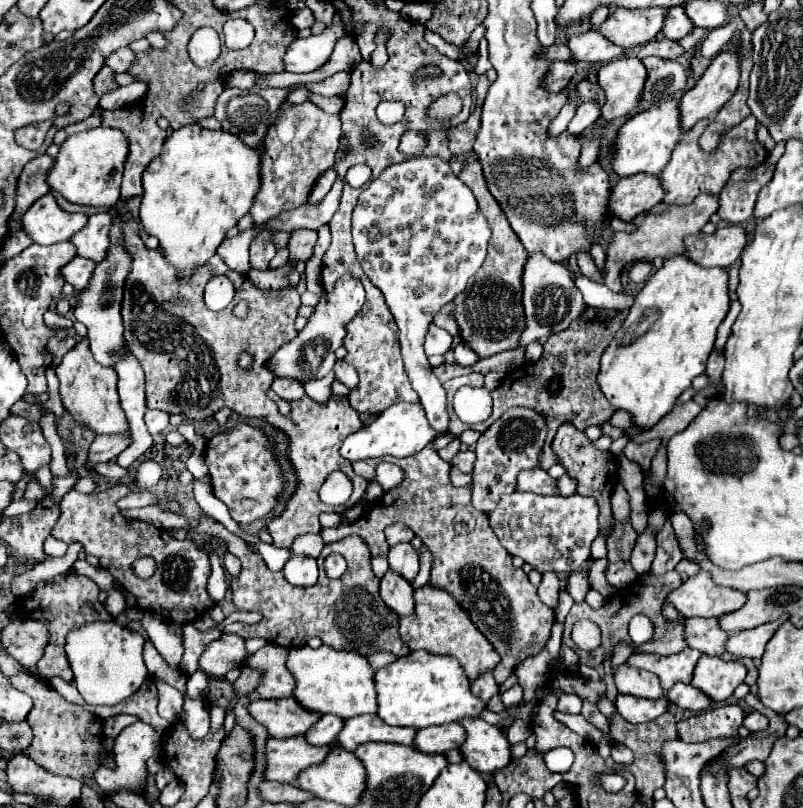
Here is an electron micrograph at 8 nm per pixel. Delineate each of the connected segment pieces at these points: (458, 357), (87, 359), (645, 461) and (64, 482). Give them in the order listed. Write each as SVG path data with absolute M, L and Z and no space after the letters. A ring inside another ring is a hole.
M459 343L455 349L453 349L453 353L455 353L455 361L459 363L459 365L473 365L475 361L479 361L479 357L477 357L477 353L473 353L467 345L463 345L463 343Z
M87 337L77 341L77 345L63 357L55 372L60 382L59 393L63 407L71 411L77 421L85 423L95 433L123 433L127 429L125 413L119 407L117 397L117 373L113 367L99 365L93 359Z
M651 439L651 441L647 441L647 443L633 443L633 441L631 441L631 443L625 445L623 453L625 453L631 461L639 463L641 469L643 469L643 473L647 473L649 465L651 465L651 459L653 459L653 455L657 453L659 445L661 445L661 439Z
M71 471L69 479L55 479L55 491L53 491L53 499L59 503L59 501L63 499L63 495L65 495L67 491L71 491L71 489L73 489L75 481L77 481L77 473L75 473L75 471Z

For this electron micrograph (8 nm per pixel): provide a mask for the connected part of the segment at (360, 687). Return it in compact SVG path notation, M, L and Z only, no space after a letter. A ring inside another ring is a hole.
M309 645L291 647L287 669L295 675L295 697L297 701L317 713L333 713L341 719L355 715L377 713L377 695L373 687L373 667L363 655L353 655L349 651L333 651L329 645L313 649Z

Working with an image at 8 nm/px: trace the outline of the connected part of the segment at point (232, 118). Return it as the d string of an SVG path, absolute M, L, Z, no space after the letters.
M225 89L217 103L215 103L215 119L221 123L221 127L233 135L237 135L245 145L259 149L259 143L263 141L267 127L269 127L269 117L279 109L279 103L283 103L289 95L289 89Z

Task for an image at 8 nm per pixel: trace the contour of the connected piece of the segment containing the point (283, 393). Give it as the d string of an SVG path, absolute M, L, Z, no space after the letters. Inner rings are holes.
M275 377L271 389L277 393L277 397L281 397L285 401L295 401L295 399L301 399L305 395L303 383L297 383L295 379L277 379Z

